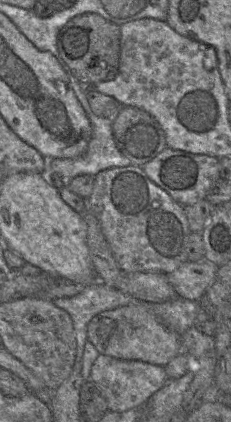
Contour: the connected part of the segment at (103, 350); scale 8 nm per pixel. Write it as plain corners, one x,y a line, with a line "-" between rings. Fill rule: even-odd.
129,304
95,315
88,324
87,340
99,354
163,367
182,352
181,335
166,328
142,304

